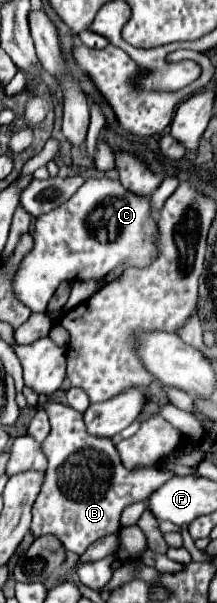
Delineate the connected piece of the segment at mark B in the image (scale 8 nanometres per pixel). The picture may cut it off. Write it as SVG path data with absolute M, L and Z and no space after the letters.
M72 387L68 391L68 405L56 401L48 401L44 405L52 425L50 435L42 443L48 457L48 469L42 491L32 507L30 529L36 537L48 533L58 535L68 551L82 555L96 539L120 529L120 513L126 505L146 501L150 493L154 493L174 473L166 467L144 467L138 471L128 471L120 463L118 451L110 439L98 439L86 433L82 413L88 409L90 399L80 387Z

